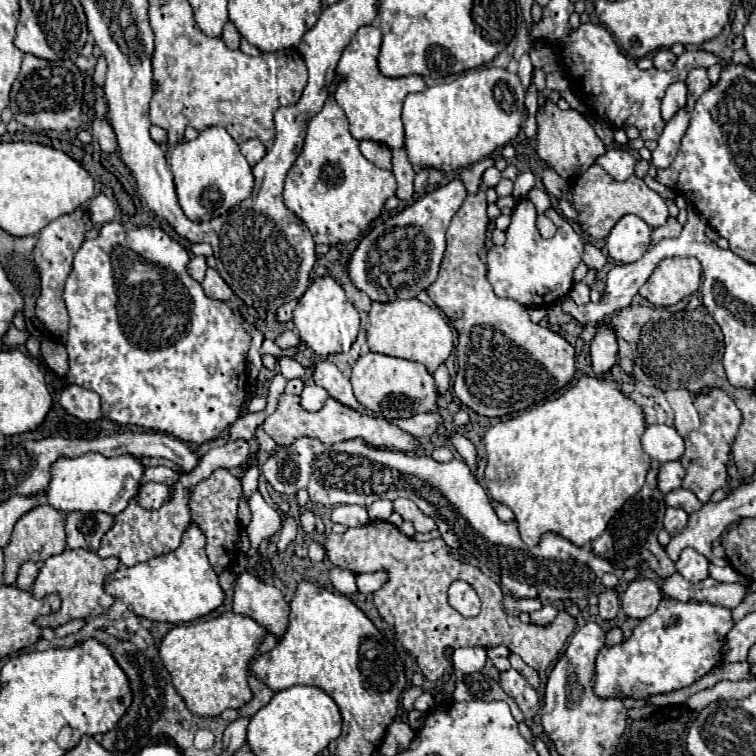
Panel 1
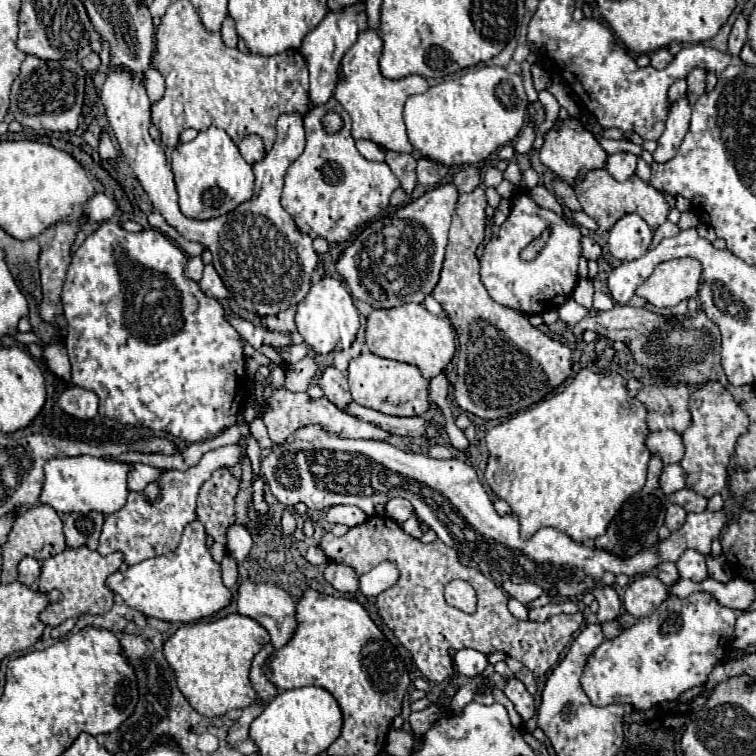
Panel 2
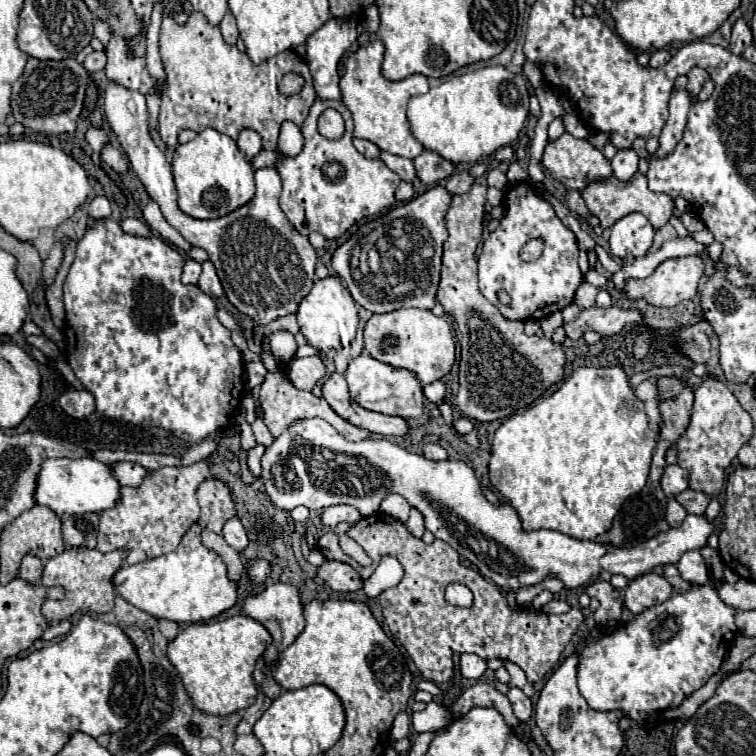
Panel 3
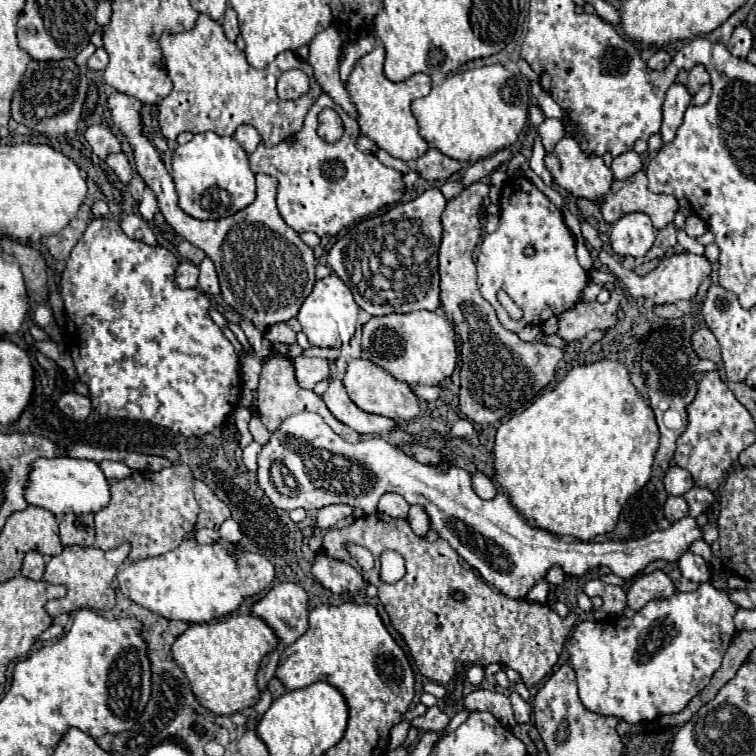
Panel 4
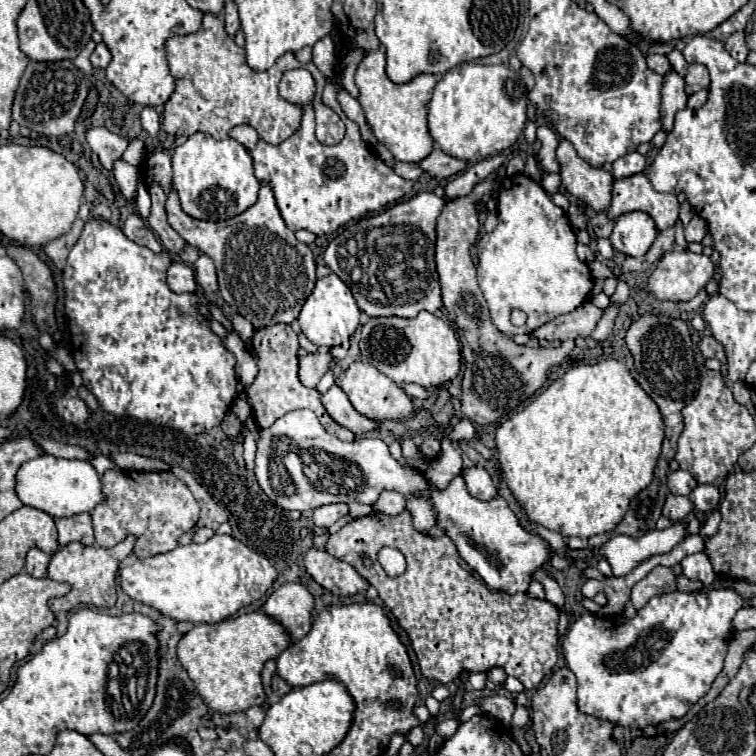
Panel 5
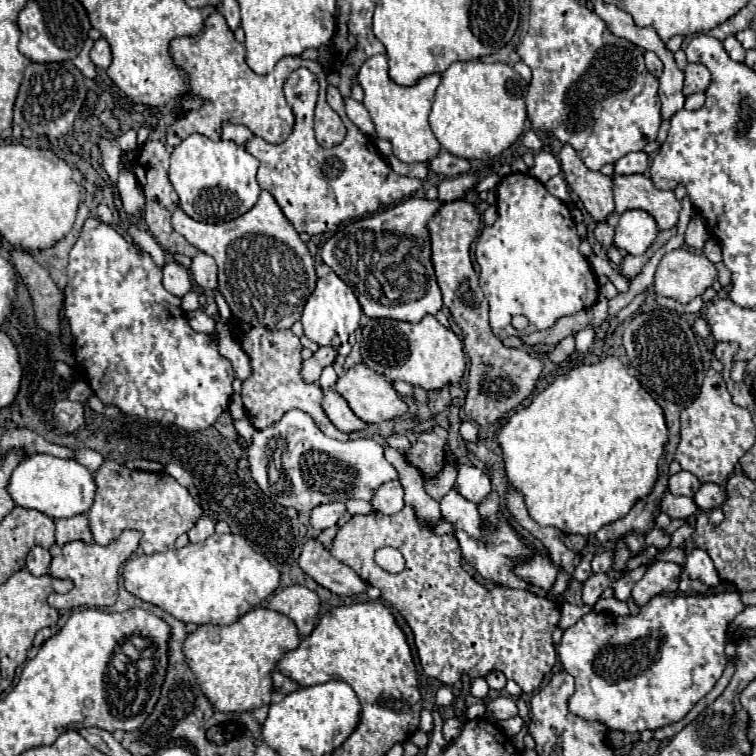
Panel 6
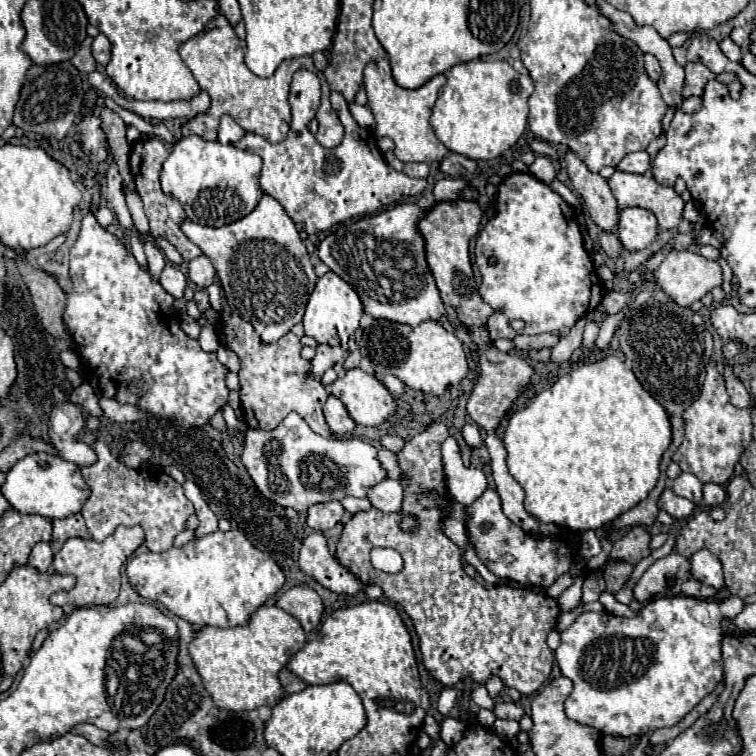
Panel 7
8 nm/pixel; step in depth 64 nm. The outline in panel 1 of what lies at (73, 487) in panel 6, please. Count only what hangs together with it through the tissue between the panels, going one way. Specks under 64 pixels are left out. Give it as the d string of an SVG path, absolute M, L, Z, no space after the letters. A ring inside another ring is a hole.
M88 452L78 458L60 458L50 466L50 484L44 492L46 504L54 506L58 512L106 512L120 514L128 500L138 494L138 480L144 472L144 466L130 454L118 458L106 458L96 452Z

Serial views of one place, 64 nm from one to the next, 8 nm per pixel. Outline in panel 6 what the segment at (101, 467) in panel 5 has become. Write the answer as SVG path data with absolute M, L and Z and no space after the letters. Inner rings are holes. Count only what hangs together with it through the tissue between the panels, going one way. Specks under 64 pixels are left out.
M82 448L82 450L74 450L74 460L78 460L90 472L96 472L100 468L100 464L102 464L102 454L98 454L92 448Z

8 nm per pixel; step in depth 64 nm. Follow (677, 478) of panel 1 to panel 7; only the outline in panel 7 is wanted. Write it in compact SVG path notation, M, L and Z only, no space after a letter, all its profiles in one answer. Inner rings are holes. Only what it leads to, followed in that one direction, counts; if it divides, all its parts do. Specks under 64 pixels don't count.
M682 472L682 474L672 482L672 490L674 490L678 496L688 498L688 500L694 502L696 506L702 504L702 484L698 482L698 478L696 478L694 474Z

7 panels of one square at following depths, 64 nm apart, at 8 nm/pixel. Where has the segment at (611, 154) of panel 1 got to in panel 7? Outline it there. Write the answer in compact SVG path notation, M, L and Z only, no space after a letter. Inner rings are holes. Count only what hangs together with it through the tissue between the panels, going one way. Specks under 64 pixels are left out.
M644 150L630 152L626 158L622 158L622 162L618 164L618 170L644 174L646 170L650 170L650 156L648 156L648 152L644 152Z

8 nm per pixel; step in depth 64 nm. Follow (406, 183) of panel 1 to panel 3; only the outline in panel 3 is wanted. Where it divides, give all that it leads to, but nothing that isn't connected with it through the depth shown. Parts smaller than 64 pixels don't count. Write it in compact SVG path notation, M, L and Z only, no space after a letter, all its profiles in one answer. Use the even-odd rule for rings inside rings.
M382 152L382 154L380 154L380 160L382 160L390 170L394 170L402 180L414 180L414 178L416 178L412 160L402 158L402 156L394 156L394 154L388 154L388 152Z

